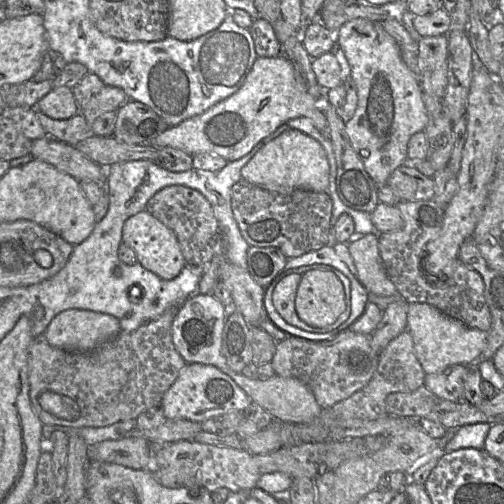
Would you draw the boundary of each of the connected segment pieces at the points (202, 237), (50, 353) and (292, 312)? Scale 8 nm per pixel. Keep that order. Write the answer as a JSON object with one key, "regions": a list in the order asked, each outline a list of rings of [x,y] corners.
{"regions":[[[[182,185],[167,186],[148,201],[145,210],[174,232],[187,264],[205,266],[212,260],[218,221],[202,193]]],[[[169,306],[158,318],[133,331],[120,331],[113,338],[85,353],[74,353],[49,344],[43,334],[35,336],[28,349],[29,395],[32,407],[46,425],[66,428],[104,427],[119,421],[136,419],[143,411],[159,403],[186,365],[172,339],[172,324],[180,307]]],[[[290,274],[284,277],[275,287],[273,292],[273,303],[280,314],[280,316],[290,325],[295,326],[304,331],[309,331],[313,333],[326,333],[338,328],[343,324],[350,316],[348,312],[348,306],[344,313],[338,318],[338,321],[332,325],[326,326],[324,328],[316,328],[309,326],[304,321],[302,321],[297,315],[295,308],[296,293],[298,290],[298,285],[300,284],[302,275],[300,274]]]]}

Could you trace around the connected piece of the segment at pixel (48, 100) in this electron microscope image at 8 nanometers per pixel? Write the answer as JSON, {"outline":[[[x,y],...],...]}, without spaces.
{"outline":[[[68,87],[52,89],[37,103],[37,109],[52,119],[69,119],[79,113],[79,106]]]}

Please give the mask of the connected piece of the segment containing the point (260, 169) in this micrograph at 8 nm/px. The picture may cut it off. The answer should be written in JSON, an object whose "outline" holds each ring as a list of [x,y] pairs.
{"outline":[[[289,128],[267,143],[242,168],[242,178],[254,185],[280,194],[296,189],[328,192],[329,162],[323,146],[304,132]]]}

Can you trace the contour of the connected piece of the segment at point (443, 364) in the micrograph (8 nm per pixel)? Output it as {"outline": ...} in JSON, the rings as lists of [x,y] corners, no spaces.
{"outline":[[[409,303],[407,328],[412,336],[414,352],[425,374],[443,372],[453,365],[472,365],[487,344],[486,332],[471,328],[427,303]]]}

